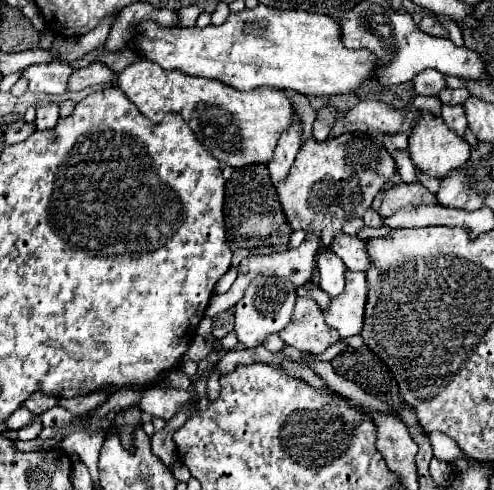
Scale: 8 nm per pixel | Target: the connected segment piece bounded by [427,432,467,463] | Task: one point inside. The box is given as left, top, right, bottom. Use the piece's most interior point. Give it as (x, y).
(445, 449)

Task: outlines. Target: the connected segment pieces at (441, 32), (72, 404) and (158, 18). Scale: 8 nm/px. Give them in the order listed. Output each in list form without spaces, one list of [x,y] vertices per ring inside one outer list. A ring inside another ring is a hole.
[[[425,16],[425,18],[419,22],[419,28],[421,28],[423,32],[427,32],[427,34],[435,34],[435,36],[443,36],[443,38],[449,36],[447,30],[445,30],[445,26],[443,26],[435,16]]]
[[[91,392],[91,396],[79,396],[79,398],[71,398],[71,400],[61,400],[61,406],[67,408],[69,412],[73,412],[73,414],[87,414],[89,410],[103,404],[105,400],[107,400],[105,392]]]
[[[155,8],[155,22],[159,26],[177,26],[179,12],[167,12],[167,8]]]

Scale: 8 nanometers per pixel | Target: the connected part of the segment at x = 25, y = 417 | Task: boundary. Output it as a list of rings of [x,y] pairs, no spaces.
[[[21,406],[21,408],[17,408],[17,410],[5,420],[5,424],[9,426],[9,430],[19,430],[19,428],[23,428],[25,424],[29,424],[31,418],[33,418],[33,414],[31,414],[25,406]]]

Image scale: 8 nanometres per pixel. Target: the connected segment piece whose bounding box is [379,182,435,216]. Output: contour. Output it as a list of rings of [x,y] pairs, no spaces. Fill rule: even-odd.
[[[401,182],[401,184],[391,186],[383,194],[383,202],[379,206],[379,214],[381,216],[389,216],[397,208],[403,208],[403,206],[409,206],[409,204],[431,204],[431,202],[435,202],[435,198],[421,182],[413,182],[413,184]]]

